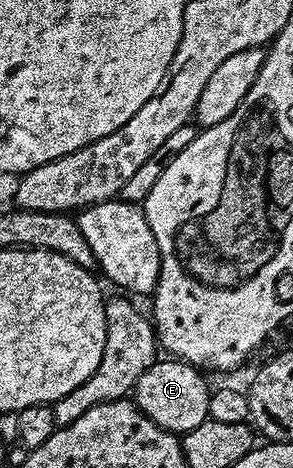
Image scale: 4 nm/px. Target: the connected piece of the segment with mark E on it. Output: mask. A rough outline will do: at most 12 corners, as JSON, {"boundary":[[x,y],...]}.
{"boundary":[[156,360],[133,400],[176,435],[208,420],[211,389],[196,366]]}

